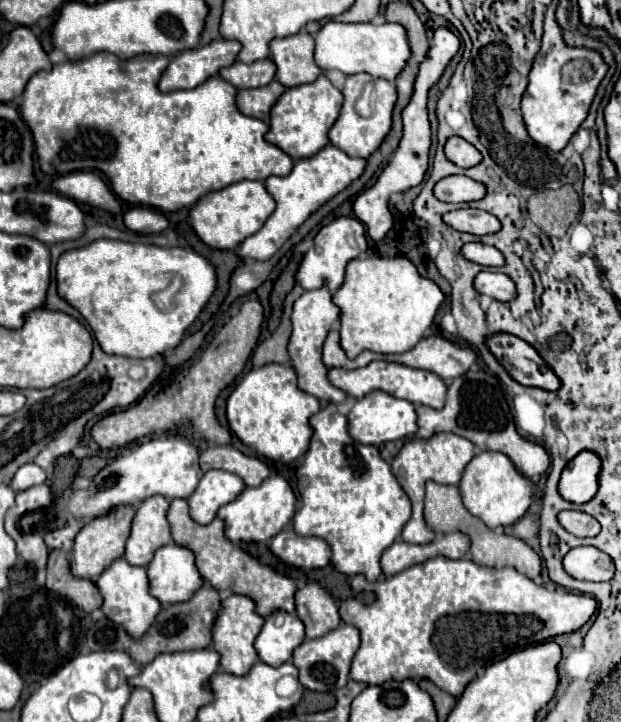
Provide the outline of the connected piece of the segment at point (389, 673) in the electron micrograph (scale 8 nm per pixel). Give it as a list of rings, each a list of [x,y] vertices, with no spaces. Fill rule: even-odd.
[[[432,557],[424,563],[418,563],[418,565],[412,565],[408,569],[404,569],[402,573],[396,573],[392,575],[390,579],[388,577],[382,577],[378,579],[374,585],[364,577],[364,575],[356,575],[352,577],[352,591],[354,595],[350,599],[346,599],[342,605],[340,605],[340,617],[344,623],[350,623],[354,627],[360,629],[360,637],[362,637],[362,643],[360,643],[360,649],[356,651],[354,659],[352,659],[352,667],[350,667],[350,679],[354,681],[360,681],[360,683],[366,683],[366,685],[380,685],[384,681],[402,681],[402,679],[416,679],[416,677],[426,677],[430,679],[436,687],[448,691],[450,695],[454,697],[460,697],[466,689],[466,685],[478,677],[482,673],[482,669],[486,669],[490,663],[494,661],[500,661],[500,659],[506,659],[510,653],[514,651],[522,651],[526,647],[534,647],[534,645],[540,645],[544,643],[546,639],[550,637],[556,637],[556,635],[562,635],[562,633],[572,633],[572,631],[578,631],[596,611],[596,601],[590,597],[590,595],[582,595],[582,593],[572,593],[572,591],[566,591],[564,587],[558,587],[554,591],[548,591],[546,587],[542,585],[536,585],[532,579],[528,579],[524,573],[516,571],[514,567],[484,567],[484,565],[478,565],[474,563],[472,559],[448,559],[448,557]]]

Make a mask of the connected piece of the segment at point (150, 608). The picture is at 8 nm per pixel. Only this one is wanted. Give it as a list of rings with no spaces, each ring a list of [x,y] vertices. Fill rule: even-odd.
[[[116,559],[98,577],[96,585],[104,597],[102,611],[106,613],[106,617],[122,625],[132,637],[144,635],[144,631],[154,623],[154,617],[160,611],[160,601],[154,595],[150,595],[150,579],[144,567],[132,567],[126,559]]]

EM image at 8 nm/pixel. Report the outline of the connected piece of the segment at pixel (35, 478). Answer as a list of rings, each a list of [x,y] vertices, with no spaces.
[[[26,463],[26,465],[22,465],[16,471],[16,475],[14,475],[14,479],[12,479],[10,485],[12,485],[14,491],[26,491],[26,489],[30,489],[34,485],[44,483],[46,479],[48,477],[46,477],[46,471],[42,467],[38,467],[36,463]]]

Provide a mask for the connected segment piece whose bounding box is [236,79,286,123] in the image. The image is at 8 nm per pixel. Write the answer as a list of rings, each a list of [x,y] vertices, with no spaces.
[[[276,79],[264,87],[258,89],[244,89],[238,91],[236,95],[236,105],[244,115],[262,119],[268,123],[268,115],[272,111],[272,107],[276,105],[276,99],[284,93],[284,85],[278,83]]]

